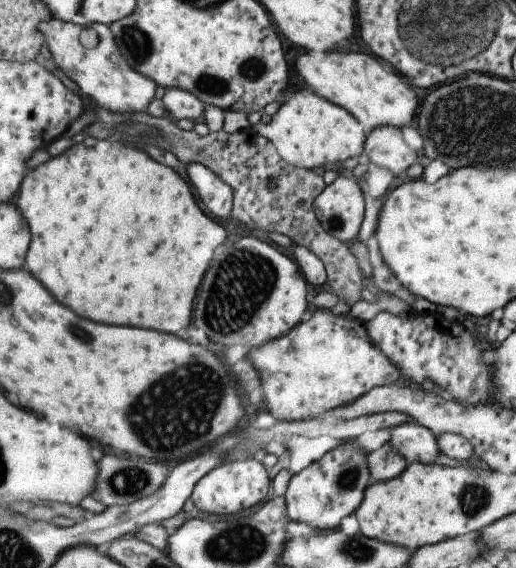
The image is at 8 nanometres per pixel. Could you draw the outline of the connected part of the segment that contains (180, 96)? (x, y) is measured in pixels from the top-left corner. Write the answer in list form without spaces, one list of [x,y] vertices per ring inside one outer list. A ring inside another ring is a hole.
[[[169,88],[163,96],[163,101],[173,119],[203,121],[205,104],[194,93],[184,89]]]

